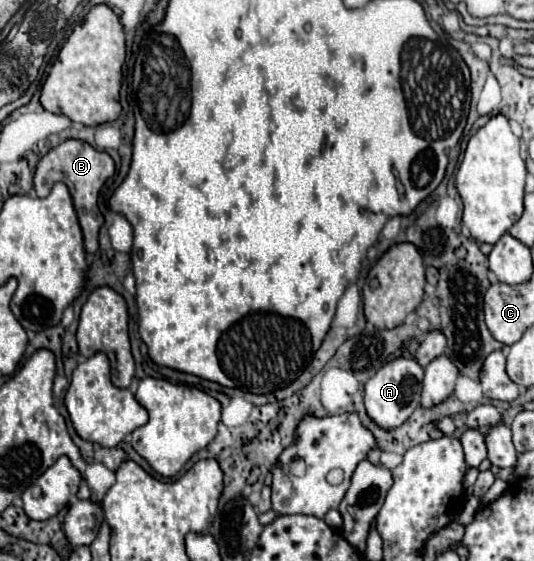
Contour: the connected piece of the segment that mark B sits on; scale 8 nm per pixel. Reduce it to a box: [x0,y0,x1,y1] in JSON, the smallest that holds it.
[35,138,115,254]

